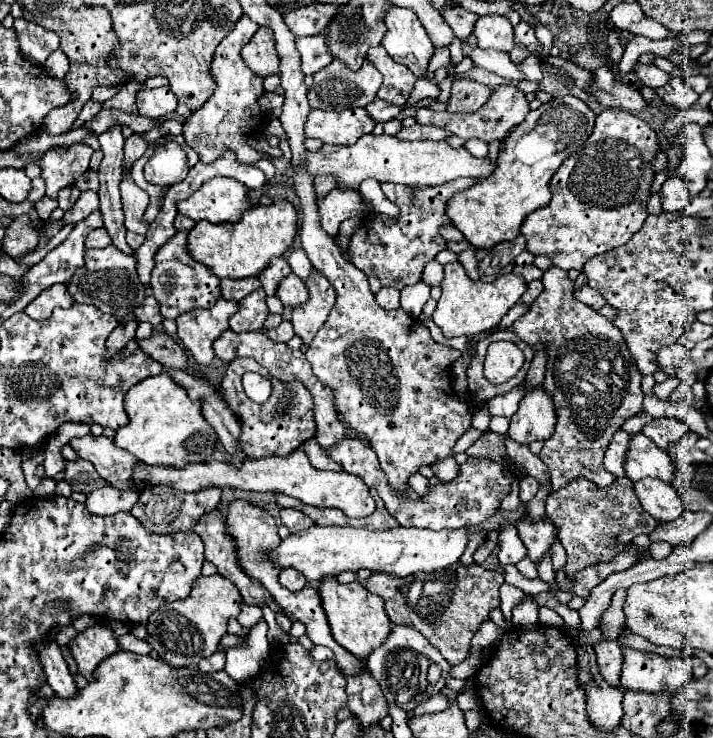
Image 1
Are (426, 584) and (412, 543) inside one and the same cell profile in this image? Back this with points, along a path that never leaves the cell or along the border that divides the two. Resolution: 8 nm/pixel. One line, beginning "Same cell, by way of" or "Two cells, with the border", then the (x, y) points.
Two cells, with the border (372, 574), (388, 573), (397, 577), (409, 578), (420, 572), (434, 574), (443, 569), (450, 568), (451, 565), (459, 562)

